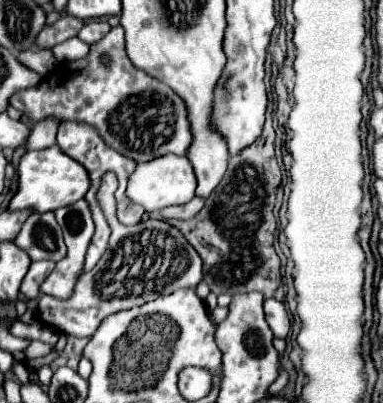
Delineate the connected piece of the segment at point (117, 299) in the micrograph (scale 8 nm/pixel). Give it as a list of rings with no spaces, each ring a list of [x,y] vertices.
[[[148,219],[144,223],[140,221],[134,227],[114,221],[110,227],[112,237],[108,251],[94,269],[82,273],[74,295],[68,301],[58,301],[50,295],[40,297],[38,317],[48,327],[74,337],[92,337],[108,315],[144,305],[162,295],[170,295],[176,289],[196,287],[202,281],[202,259],[198,251],[174,225],[166,223],[164,219]]]

